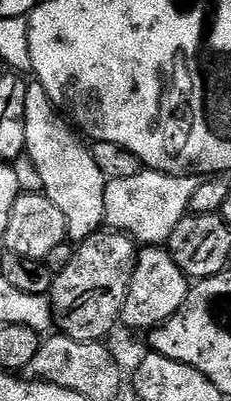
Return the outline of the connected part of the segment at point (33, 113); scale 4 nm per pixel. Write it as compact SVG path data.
M36 80L30 81L27 85L25 113L25 154L38 169L40 179L43 180L43 192L51 204L63 212L66 235L77 244L100 231L105 220L103 200L107 179L95 165L92 149L84 144L86 145L78 131L54 106L51 96L47 96L47 92Z

